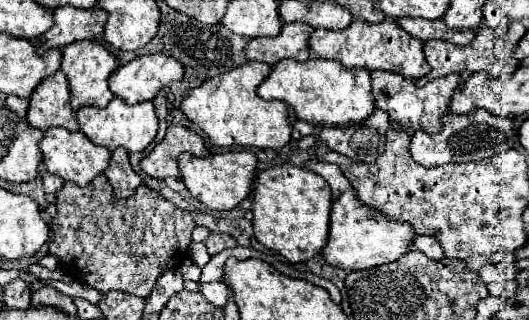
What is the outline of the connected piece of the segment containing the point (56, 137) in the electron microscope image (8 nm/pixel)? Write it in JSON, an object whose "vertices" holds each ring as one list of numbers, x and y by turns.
{"vertices":[[50,127,44,131,44,139,40,141,40,151,44,157,44,167,48,173,62,177,64,181,72,181,80,187,90,183,96,175,100,175,110,163,110,151,106,147,98,147,86,139,80,131,70,133,64,127]]}

